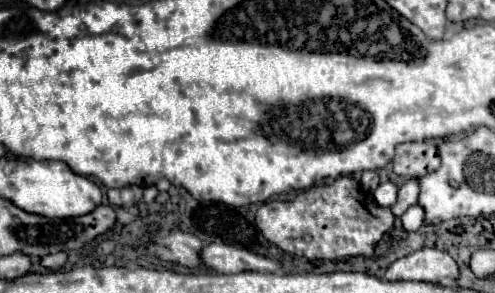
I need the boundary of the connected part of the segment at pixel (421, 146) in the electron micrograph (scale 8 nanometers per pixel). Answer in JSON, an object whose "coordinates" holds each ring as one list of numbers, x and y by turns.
{"coordinates":[[410,142,396,148,396,156,392,164,398,176,422,178,440,168,440,156,436,152,436,144]]}

